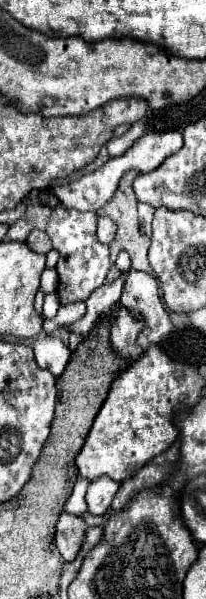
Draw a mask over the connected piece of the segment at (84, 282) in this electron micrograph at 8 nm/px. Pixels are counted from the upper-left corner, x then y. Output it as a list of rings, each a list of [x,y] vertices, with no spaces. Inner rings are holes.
[[[58,205],[52,211],[46,233],[52,239],[54,249],[60,253],[60,259],[56,265],[56,271],[60,277],[60,285],[58,285],[60,305],[86,301],[90,293],[104,283],[104,277],[110,269],[110,259],[108,259],[108,247],[98,243],[96,239],[96,223],[98,223],[96,213],[80,213],[74,209],[66,209],[64,205]]]

